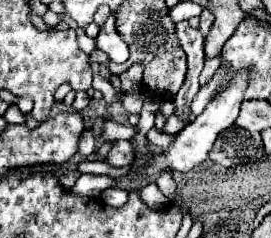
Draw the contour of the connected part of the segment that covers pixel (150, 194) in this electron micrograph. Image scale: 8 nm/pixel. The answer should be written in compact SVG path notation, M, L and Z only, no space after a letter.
M150 183L148 187L142 187L142 189L138 191L138 195L140 195L140 199L142 199L148 207L152 207L152 209L160 209L160 207L164 207L164 205L168 203L168 199L162 195L162 191L160 191L154 183Z

